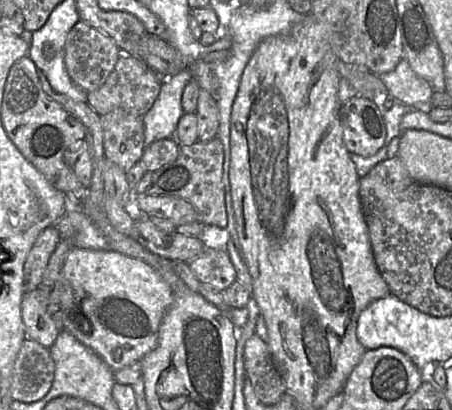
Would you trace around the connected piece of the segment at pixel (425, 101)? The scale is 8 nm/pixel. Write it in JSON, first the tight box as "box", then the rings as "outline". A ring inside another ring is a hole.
{"box":[379,58,434,109],"outline":[[[402,58],[393,71],[379,76],[388,92],[398,101],[413,109],[431,108],[434,88],[412,70],[406,58]]]}

